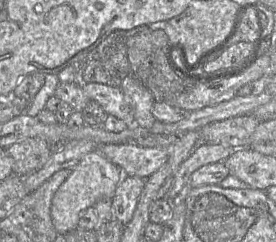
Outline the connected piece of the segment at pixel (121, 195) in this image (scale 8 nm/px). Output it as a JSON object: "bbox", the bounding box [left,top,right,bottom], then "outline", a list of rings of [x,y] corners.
{"bbox":[112,175,145,226],"outline":[[[124,175],[112,198],[114,217],[124,226],[133,217],[145,179]]]}

